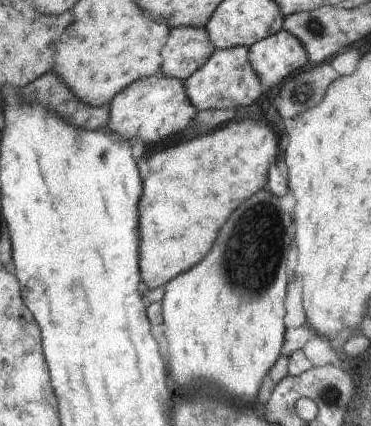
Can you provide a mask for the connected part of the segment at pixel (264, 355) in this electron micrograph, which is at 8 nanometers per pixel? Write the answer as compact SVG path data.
M260 189L254 198L250 198L250 202L242 202L242 206L238 206L238 210L234 210L234 214L230 216L230 222L226 222L226 230L222 230L222 238L218 238L218 246L214 246L210 258L204 258L192 269L174 277L172 281L168 281L165 286L165 293L163 299L160 301L162 316L163 316L163 330L166 340L168 340L168 352L170 352L170 376L176 382L178 388L190 386L190 382L196 380L208 380L210 384L214 382L216 386L224 386L224 390L230 394L234 399L254 400L258 394L258 386L262 382L262 378L266 376L266 372L270 370L270 366L278 360L280 356L280 348L284 348L284 294L286 294L286 266L284 260L293 261L295 252L293 246L295 245L294 233L296 227L292 219L292 214L285 212L280 208L280 197L269 193L266 189Z

